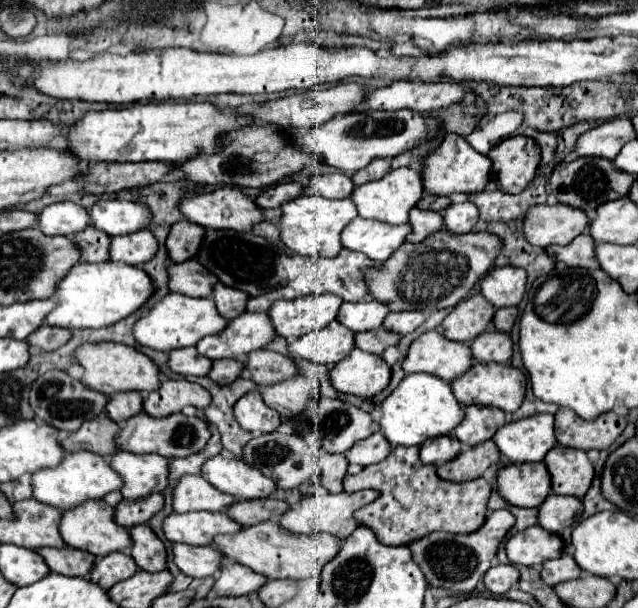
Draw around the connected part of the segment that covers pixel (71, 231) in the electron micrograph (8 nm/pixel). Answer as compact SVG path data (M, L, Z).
M58 202L46 206L38 214L38 230L46 236L74 236L90 224L86 208L74 202Z

